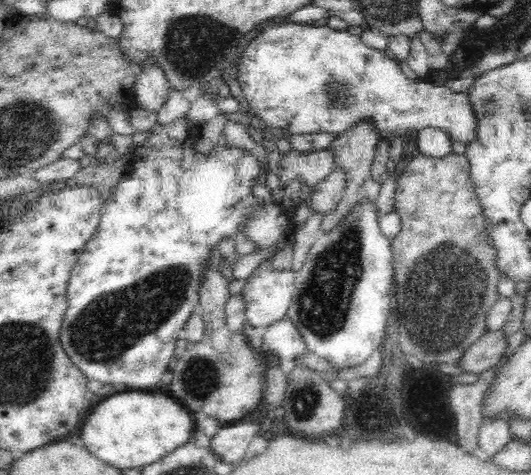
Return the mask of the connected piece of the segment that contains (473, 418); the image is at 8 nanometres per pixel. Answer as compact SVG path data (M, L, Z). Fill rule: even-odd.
M502 362L480 373L479 379L474 384L450 384L449 400L457 419L458 445L468 454L477 455L478 432L482 422L481 400L500 365Z

